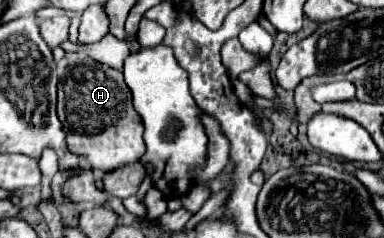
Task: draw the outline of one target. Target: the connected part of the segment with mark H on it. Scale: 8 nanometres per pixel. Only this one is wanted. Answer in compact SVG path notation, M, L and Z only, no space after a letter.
M82 58L76 64L68 66L58 80L58 118L62 122L62 128L66 130L66 142L70 152L82 156L92 168L108 172L124 164L134 164L144 154L142 120L132 108L132 96L120 70L102 66L100 62L94 62L90 58Z

